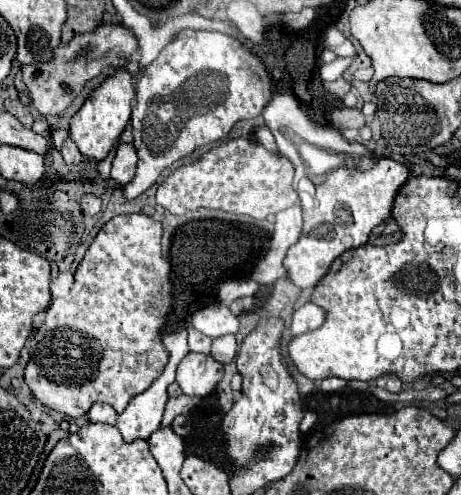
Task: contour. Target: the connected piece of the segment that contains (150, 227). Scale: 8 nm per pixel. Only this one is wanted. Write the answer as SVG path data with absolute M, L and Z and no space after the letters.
M145 215L113 217L97 233L75 269L75 283L69 297L51 303L43 325L29 341L31 359L25 367L25 383L45 407L67 417L81 417L93 403L103 401L117 413L123 413L129 401L163 373L169 351L161 341L161 327L167 323L173 295L169 279L171 265L161 255L161 235L163 225Z

